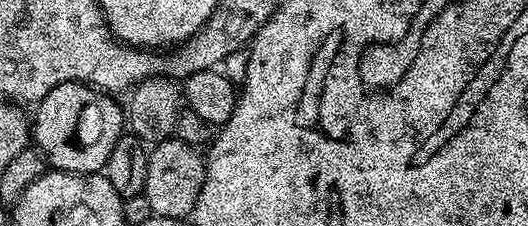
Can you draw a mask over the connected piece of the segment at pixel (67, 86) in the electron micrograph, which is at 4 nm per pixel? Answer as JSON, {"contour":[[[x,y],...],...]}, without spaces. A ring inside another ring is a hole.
{"contour":[[[63,82],[58,84],[41,102],[35,103],[36,118],[30,122],[30,138],[35,149],[44,156],[45,163],[53,170],[65,170],[71,174],[98,174],[103,171],[106,160],[110,160],[110,152],[114,144],[122,137],[126,130],[126,110],[120,106],[115,97],[104,93],[82,82]]]}

